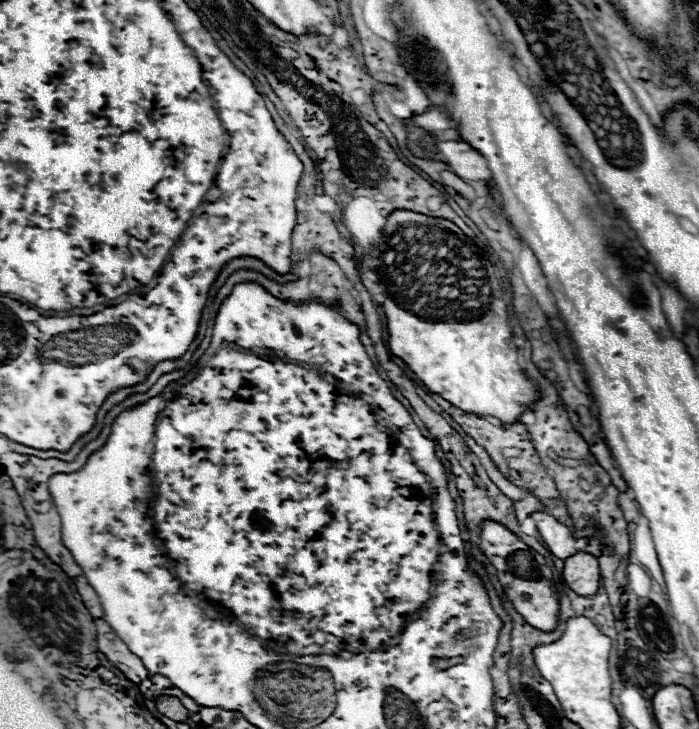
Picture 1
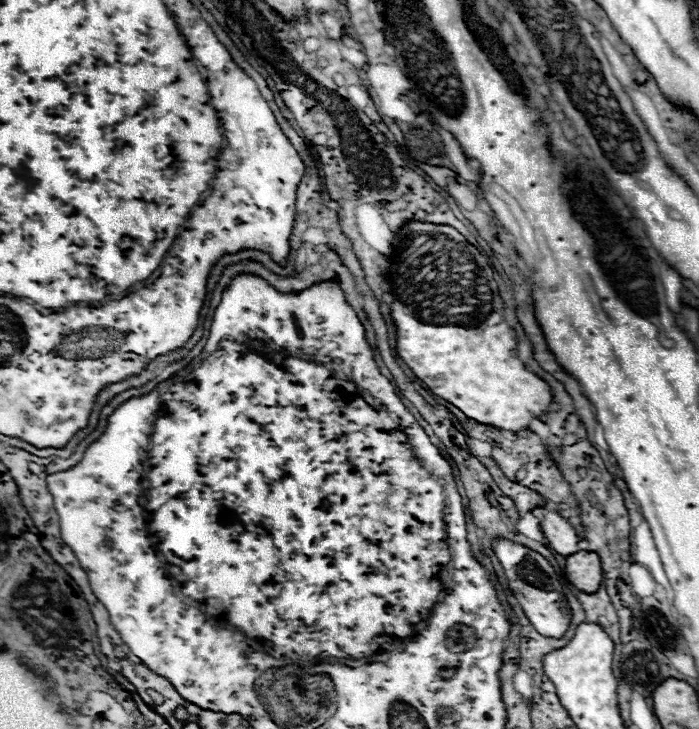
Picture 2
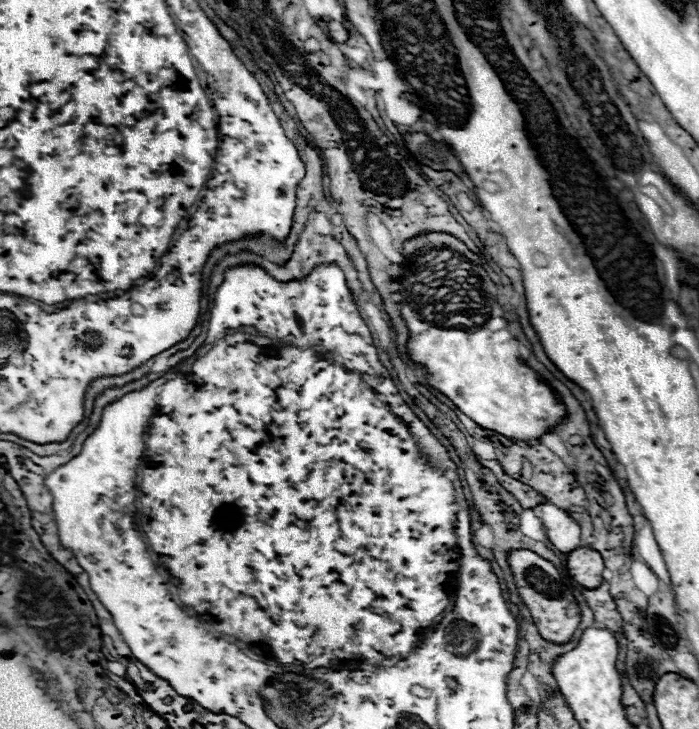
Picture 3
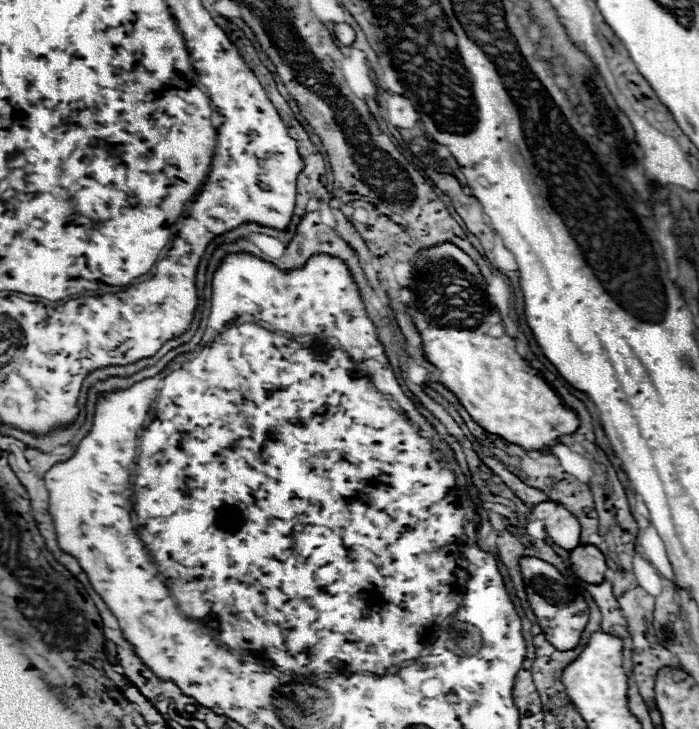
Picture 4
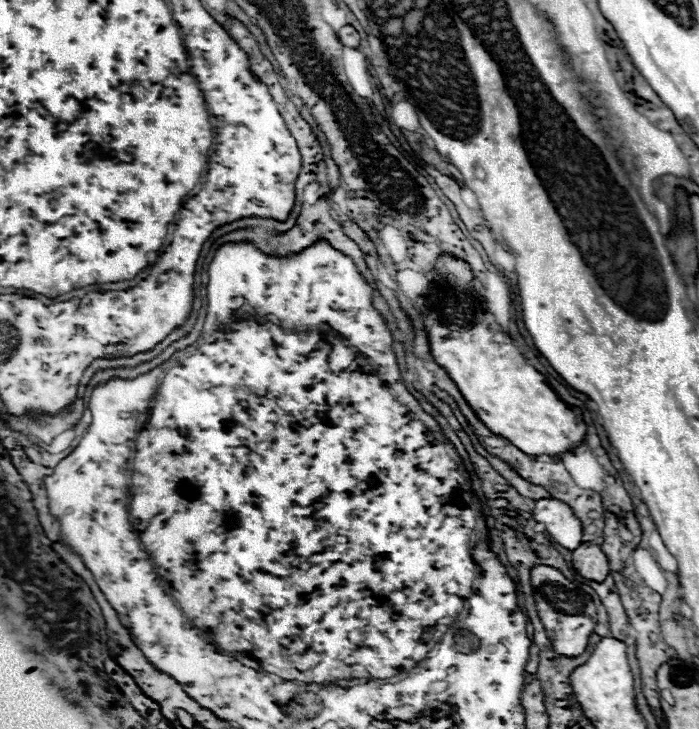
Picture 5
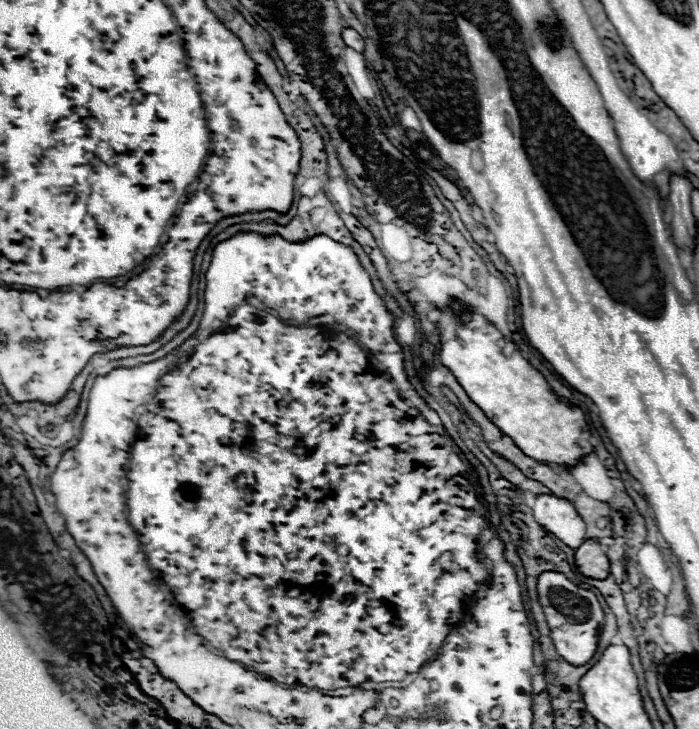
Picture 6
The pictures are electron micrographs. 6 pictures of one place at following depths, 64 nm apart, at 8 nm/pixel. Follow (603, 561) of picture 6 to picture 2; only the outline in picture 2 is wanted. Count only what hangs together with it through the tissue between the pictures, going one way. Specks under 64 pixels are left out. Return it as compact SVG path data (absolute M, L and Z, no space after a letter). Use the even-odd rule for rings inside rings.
M576 552L566 558L566 578L582 592L596 592L602 584L602 564L596 552Z

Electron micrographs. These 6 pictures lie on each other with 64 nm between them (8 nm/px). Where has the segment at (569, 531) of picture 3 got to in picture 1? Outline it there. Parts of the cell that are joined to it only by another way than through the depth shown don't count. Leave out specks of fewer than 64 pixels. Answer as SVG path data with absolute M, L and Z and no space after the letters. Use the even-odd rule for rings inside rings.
M534 512L532 514L534 522L536 522L536 528L544 540L544 544L548 546L548 550L556 556L556 558L562 558L566 560L568 556L576 554L574 550L574 538L572 534L568 532L568 528L560 522L556 522L550 514L546 512Z

